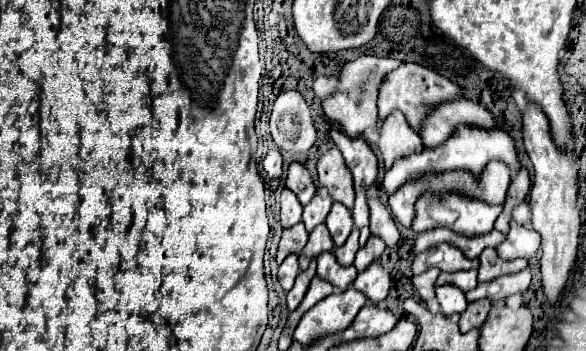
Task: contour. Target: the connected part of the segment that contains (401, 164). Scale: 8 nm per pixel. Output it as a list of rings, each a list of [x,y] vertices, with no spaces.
[[[460,126],[458,134],[452,136],[448,142],[444,142],[444,146],[438,148],[426,148],[420,154],[412,154],[410,158],[400,158],[394,162],[394,166],[386,172],[382,186],[386,188],[388,194],[394,194],[400,186],[404,186],[406,182],[412,180],[420,180],[422,176],[430,176],[430,174],[444,174],[444,172],[452,172],[452,170],[468,170],[476,180],[480,178],[482,170],[486,168],[486,164],[490,160],[500,160],[504,164],[508,164],[514,170],[520,170],[520,160],[518,160],[518,152],[516,152],[516,144],[512,140],[510,134],[506,134],[504,130],[496,128],[496,130],[482,130],[482,128],[470,128],[470,126]]]

